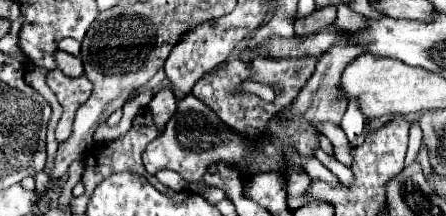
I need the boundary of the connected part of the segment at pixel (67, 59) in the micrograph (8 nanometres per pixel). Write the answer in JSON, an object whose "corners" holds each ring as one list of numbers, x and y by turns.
{"corners":[[57,50,57,68,65,74,65,76,71,76,71,78,77,78,83,74,83,64,77,56,69,54,69,52,63,52,63,50]]}

